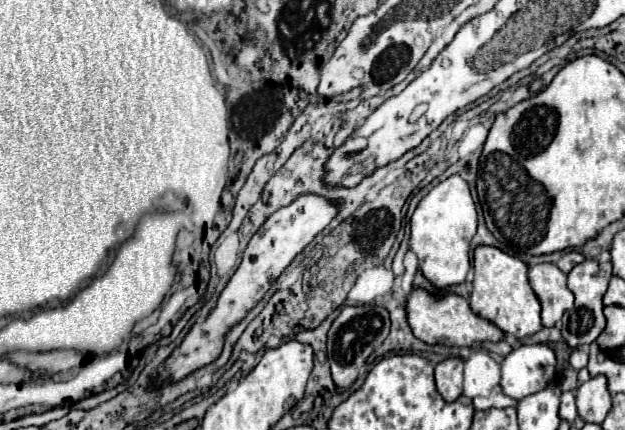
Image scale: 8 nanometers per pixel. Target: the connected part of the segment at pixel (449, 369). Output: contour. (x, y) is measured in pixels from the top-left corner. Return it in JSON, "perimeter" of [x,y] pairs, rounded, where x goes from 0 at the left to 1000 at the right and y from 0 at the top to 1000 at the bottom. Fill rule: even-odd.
{"perimeter":[[[712,835],[696,853],[696,891],[699,909],[712,933],[728,933],[741,919],[741,840],[738,835]]]}

